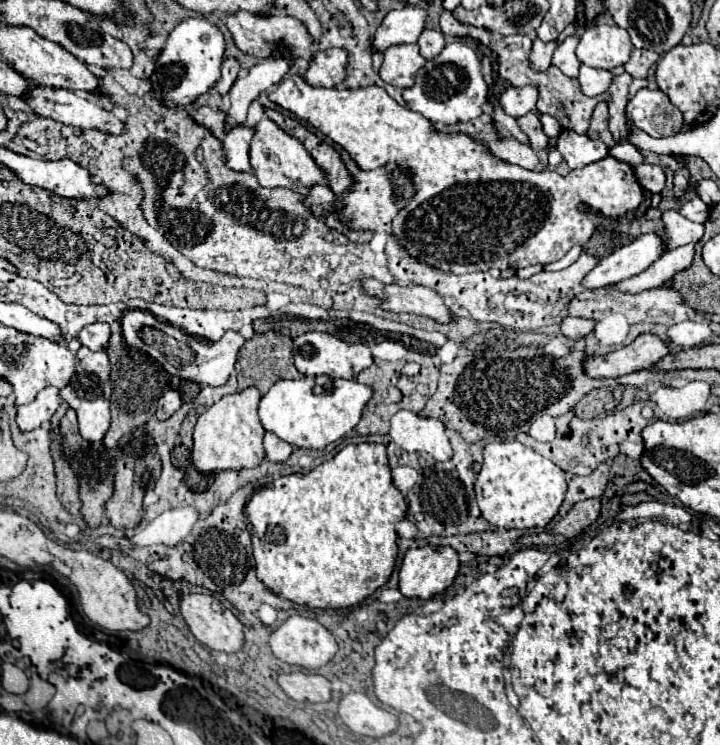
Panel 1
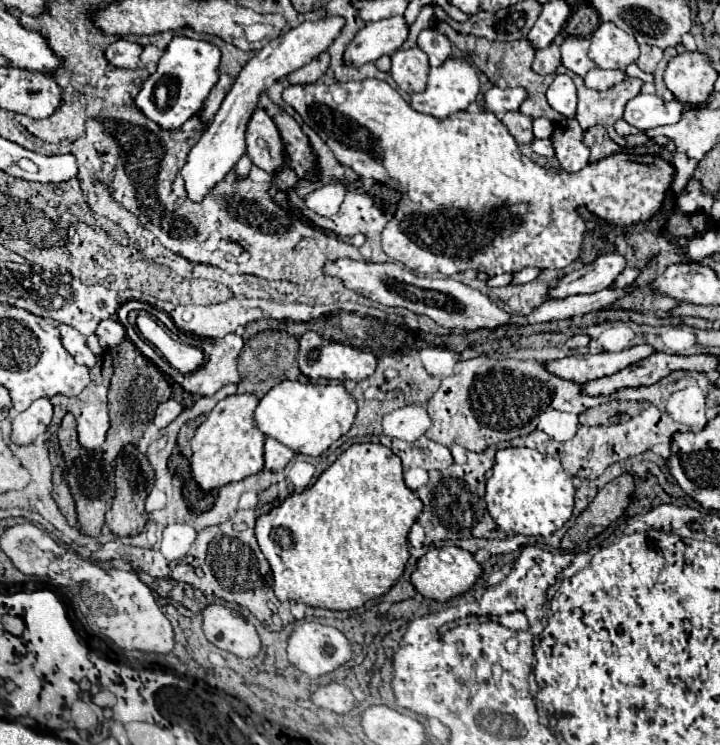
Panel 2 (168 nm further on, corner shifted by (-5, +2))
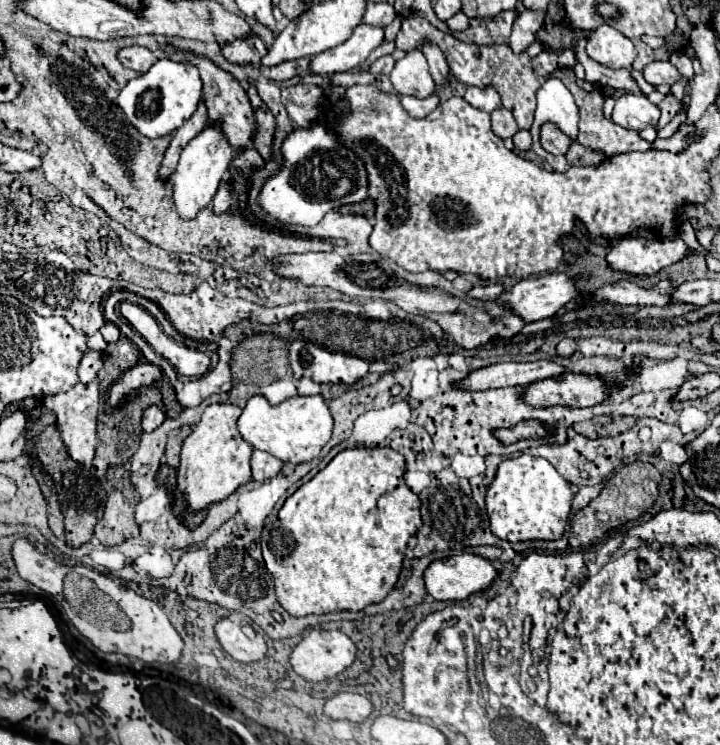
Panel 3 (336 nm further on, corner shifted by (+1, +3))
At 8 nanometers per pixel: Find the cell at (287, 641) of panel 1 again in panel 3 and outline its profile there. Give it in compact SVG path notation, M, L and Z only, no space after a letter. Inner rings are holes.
M312 628L290 654L290 664L296 674L308 682L334 678L346 670L356 658L354 642L338 630Z

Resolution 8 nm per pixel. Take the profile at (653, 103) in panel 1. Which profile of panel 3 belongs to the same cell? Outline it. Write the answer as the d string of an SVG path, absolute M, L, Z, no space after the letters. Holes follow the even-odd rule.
M624 94L622 98L618 98L612 112L614 124L636 132L648 126L656 126L658 118L660 118L660 108L652 104L646 96L636 96L636 94Z

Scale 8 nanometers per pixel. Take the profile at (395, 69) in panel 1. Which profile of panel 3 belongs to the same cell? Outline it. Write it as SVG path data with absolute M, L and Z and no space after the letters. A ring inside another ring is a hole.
M410 50L396 60L390 72L390 82L398 94L410 94L416 98L426 98L436 90L428 72L428 62L420 50Z

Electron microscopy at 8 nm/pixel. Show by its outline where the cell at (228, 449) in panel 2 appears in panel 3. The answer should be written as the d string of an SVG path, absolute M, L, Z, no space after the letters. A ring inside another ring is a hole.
M230 402L210 404L192 434L184 440L178 466L178 488L184 492L190 510L202 510L208 504L224 500L252 478L250 456L254 448L238 432L236 422L240 414L242 408Z

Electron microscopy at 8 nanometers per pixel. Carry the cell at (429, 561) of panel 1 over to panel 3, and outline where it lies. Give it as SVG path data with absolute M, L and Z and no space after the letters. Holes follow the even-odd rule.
M463 553L457 556L434 560L426 572L426 592L434 600L466 600L470 594L480 592L496 578L496 568L490 560Z

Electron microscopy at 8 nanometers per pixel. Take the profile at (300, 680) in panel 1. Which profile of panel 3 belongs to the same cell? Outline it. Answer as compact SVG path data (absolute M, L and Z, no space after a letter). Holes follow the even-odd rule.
M338 692L324 704L324 714L334 720L350 720L350 722L364 722L372 714L372 704L368 698L352 692Z

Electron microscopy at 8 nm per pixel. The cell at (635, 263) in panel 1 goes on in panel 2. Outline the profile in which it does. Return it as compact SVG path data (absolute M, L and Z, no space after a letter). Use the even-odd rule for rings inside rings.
M608 253L596 261L574 269L560 277L560 281L548 289L550 299L566 299L570 295L590 295L606 289L626 267L626 259L618 253Z

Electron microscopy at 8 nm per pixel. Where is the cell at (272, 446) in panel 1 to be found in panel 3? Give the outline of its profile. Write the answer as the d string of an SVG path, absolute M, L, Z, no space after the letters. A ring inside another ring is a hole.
M254 450L250 464L252 464L252 478L254 478L254 480L272 478L272 476L276 476L276 474L282 470L282 466L284 466L284 462L282 462L280 458L276 458L276 456L268 454L268 452L260 452L260 450Z

